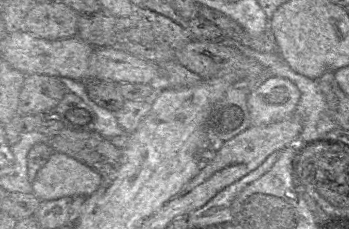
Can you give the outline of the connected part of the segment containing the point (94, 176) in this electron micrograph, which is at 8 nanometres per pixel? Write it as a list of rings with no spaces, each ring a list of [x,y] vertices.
[[[53,152],[32,183],[32,192],[41,201],[67,196],[88,197],[102,184],[102,176],[74,158]]]

